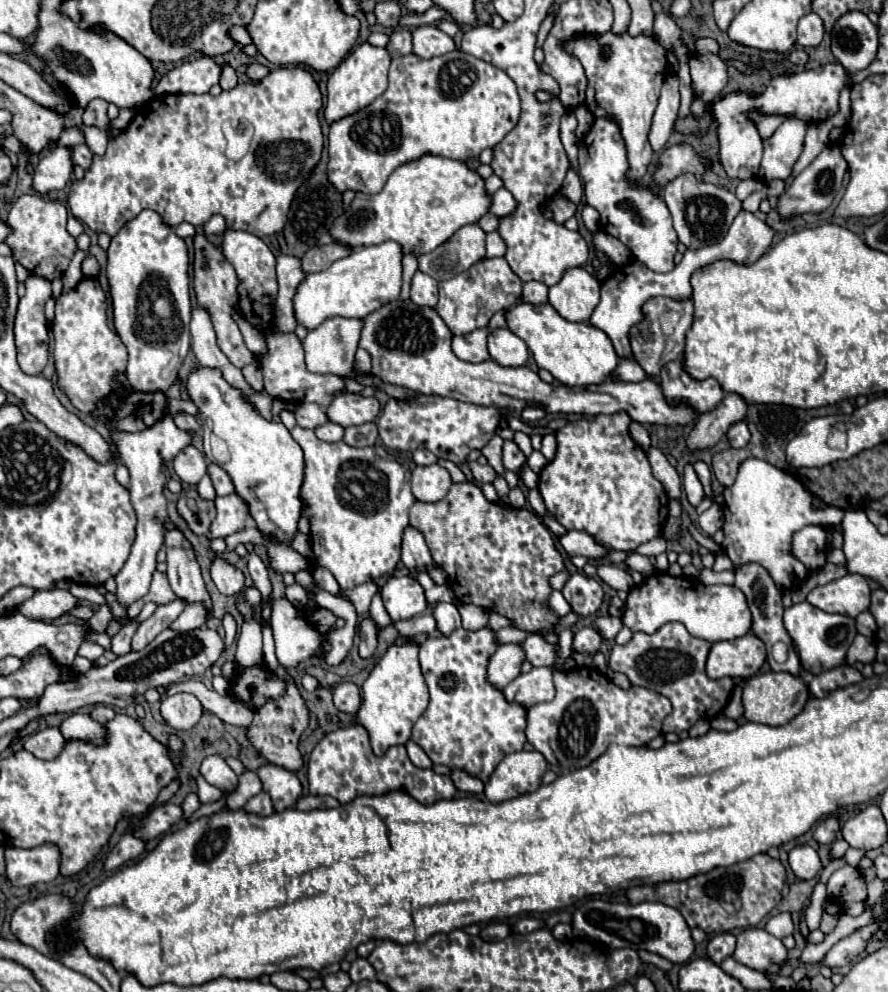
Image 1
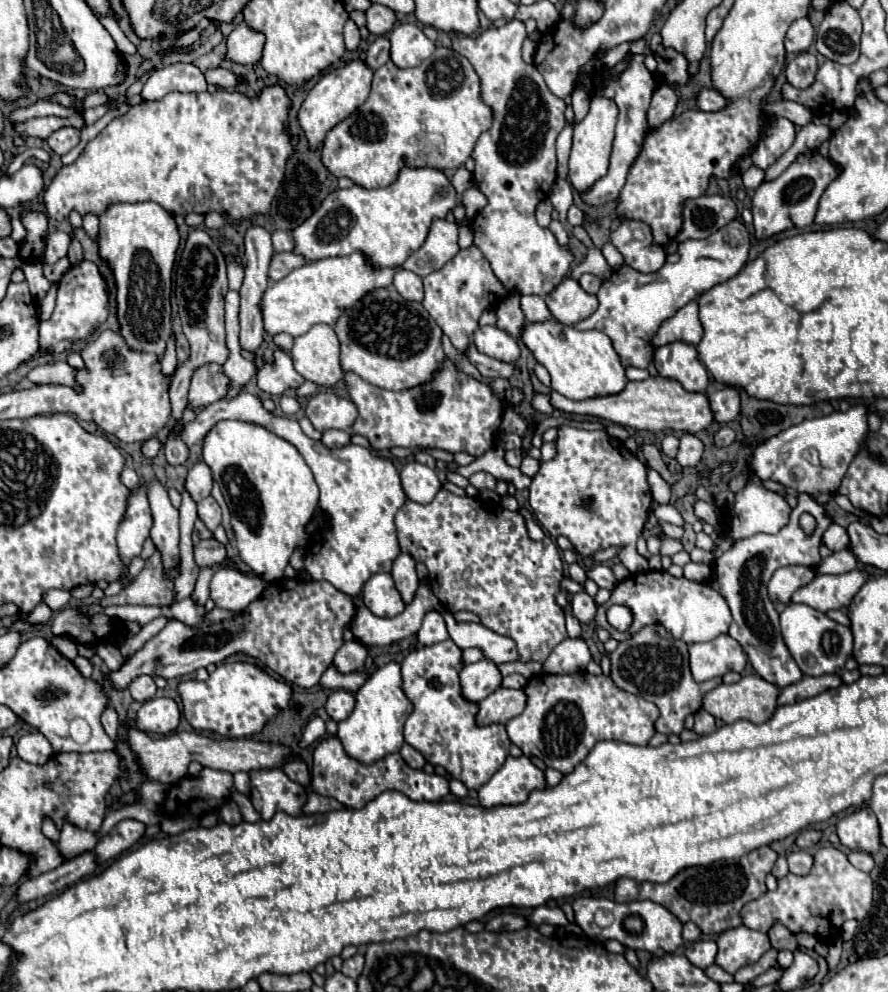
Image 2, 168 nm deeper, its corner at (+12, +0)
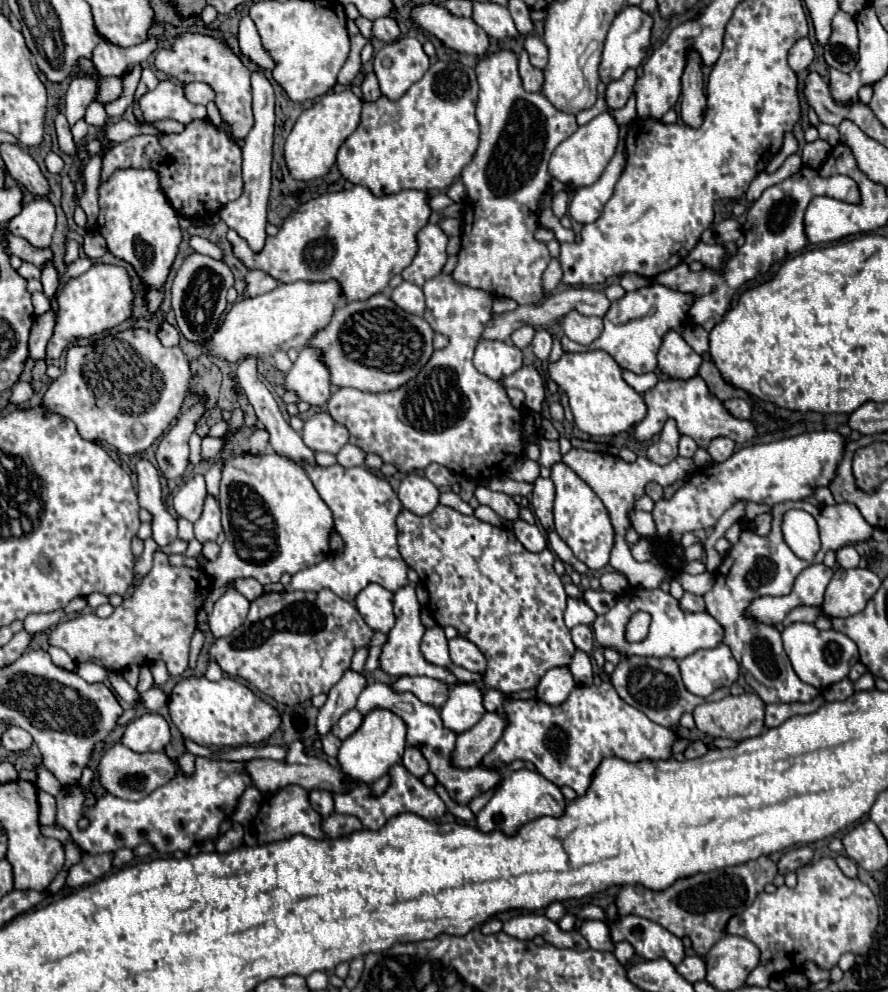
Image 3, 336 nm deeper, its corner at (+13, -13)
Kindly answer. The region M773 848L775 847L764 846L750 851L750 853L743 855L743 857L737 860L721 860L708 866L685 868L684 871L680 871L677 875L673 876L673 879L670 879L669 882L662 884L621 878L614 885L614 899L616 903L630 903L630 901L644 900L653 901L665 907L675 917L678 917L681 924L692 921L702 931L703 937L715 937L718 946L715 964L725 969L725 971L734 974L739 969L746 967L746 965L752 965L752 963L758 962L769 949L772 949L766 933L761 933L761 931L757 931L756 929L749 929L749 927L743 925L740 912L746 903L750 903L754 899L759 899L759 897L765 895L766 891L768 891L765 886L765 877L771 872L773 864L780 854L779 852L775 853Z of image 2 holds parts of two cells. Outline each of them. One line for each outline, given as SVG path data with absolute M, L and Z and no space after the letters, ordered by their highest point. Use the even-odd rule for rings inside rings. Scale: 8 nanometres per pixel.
M764 846L743 855L737 860L721 860L709 864L708 866L697 866L685 868L684 871L680 871L677 875L673 876L667 883L651 883L651 882L639 882L629 878L621 878L616 881L615 887L615 902L616 903L630 903L630 901L644 901L649 900L665 907L667 911L670 911L678 917L681 924L692 921L702 931L703 937L716 937L728 931L729 929L736 929L743 925L741 917L741 908L750 903L754 899L759 899L762 895L765 895L768 891L765 886L765 877L771 872L773 864L778 859L779 852L773 851L773 846Z
M745 925L723 931L715 940L718 946L715 964L732 974L746 965L758 962L772 949L766 933L749 929Z

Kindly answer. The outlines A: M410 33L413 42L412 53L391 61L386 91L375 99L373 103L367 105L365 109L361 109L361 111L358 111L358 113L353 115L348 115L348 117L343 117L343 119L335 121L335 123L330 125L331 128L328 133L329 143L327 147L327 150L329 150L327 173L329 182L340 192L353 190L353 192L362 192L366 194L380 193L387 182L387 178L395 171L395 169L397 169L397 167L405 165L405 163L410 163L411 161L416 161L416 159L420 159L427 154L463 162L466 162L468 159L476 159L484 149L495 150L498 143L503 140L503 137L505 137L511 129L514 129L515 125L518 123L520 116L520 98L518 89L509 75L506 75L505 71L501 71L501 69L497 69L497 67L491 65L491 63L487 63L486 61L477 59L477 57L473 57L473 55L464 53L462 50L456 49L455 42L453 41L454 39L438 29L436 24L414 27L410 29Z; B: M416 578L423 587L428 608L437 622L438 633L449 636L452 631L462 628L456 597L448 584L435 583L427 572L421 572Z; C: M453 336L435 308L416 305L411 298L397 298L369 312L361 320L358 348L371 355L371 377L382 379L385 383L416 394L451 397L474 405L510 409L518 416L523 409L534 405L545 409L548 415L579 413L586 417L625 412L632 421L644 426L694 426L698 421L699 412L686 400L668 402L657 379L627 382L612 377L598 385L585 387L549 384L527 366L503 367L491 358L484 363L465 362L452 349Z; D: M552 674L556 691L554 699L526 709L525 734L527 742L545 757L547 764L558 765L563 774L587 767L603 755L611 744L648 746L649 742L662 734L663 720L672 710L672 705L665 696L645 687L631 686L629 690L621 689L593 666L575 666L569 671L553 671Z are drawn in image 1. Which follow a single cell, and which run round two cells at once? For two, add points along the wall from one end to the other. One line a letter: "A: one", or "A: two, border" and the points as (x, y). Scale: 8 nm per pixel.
A: two, border (455, 49), (431, 58), (420, 58), (412, 52)
B: two, border (455, 603), (439, 601), (429, 609)
C: one
D: one

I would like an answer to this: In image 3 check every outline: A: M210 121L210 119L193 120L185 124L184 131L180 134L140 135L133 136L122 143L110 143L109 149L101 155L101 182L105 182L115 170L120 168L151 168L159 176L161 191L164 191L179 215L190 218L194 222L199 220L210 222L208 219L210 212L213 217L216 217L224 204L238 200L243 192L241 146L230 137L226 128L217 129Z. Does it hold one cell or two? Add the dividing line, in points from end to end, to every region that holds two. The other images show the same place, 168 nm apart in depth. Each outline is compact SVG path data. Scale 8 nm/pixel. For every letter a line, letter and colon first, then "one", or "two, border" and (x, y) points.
A: one

